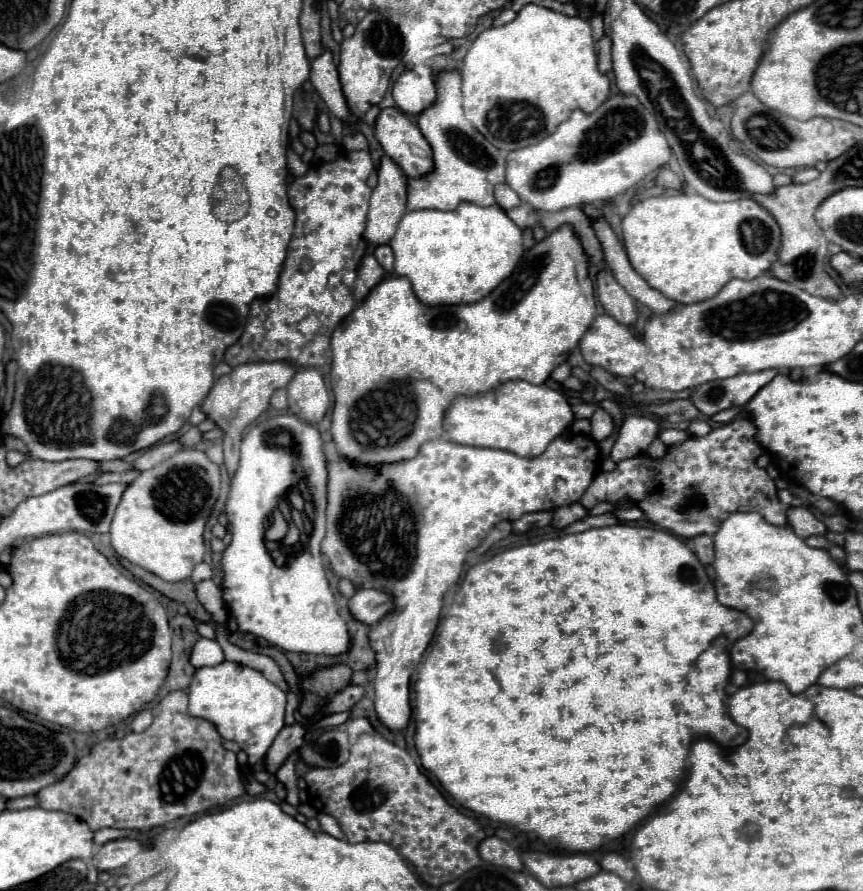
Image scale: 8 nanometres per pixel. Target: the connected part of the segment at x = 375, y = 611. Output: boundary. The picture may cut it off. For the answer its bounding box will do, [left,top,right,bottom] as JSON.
[347,590,393,626]

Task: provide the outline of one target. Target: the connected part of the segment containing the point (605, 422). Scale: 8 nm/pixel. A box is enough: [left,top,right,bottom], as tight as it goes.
[591,406,615,442]

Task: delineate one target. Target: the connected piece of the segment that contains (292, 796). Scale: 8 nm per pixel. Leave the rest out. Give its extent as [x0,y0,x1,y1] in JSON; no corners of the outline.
[277,752,299,806]

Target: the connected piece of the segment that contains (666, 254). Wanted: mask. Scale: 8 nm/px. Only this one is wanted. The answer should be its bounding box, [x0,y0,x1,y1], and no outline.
[621,194,781,304]

